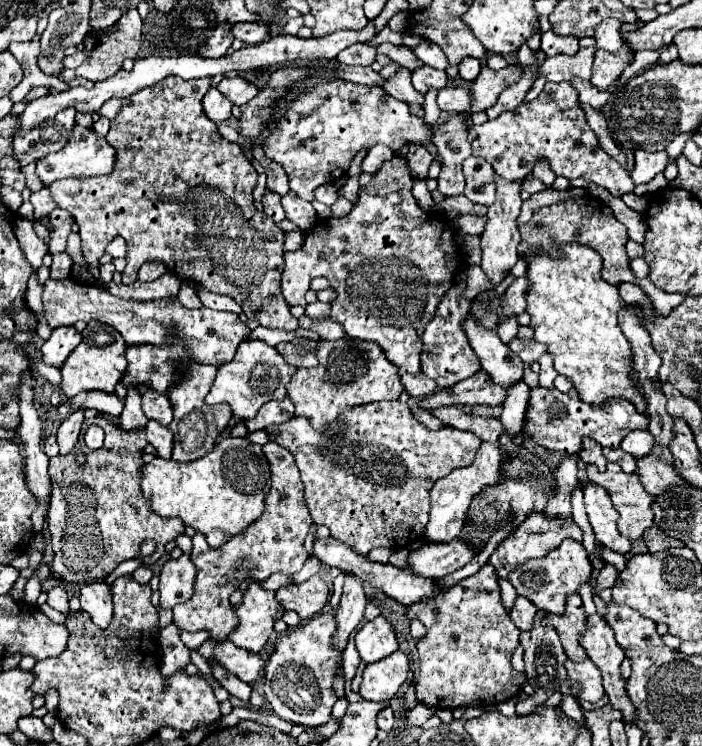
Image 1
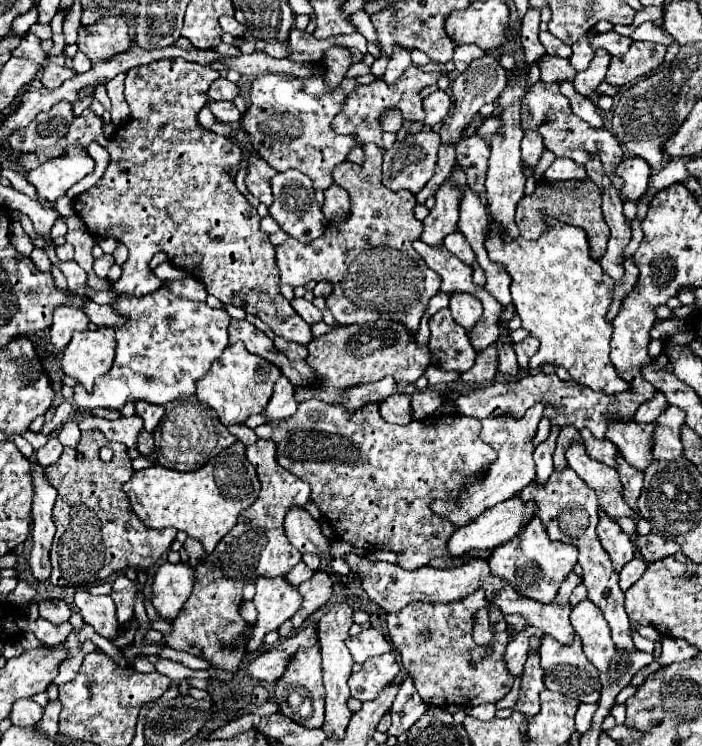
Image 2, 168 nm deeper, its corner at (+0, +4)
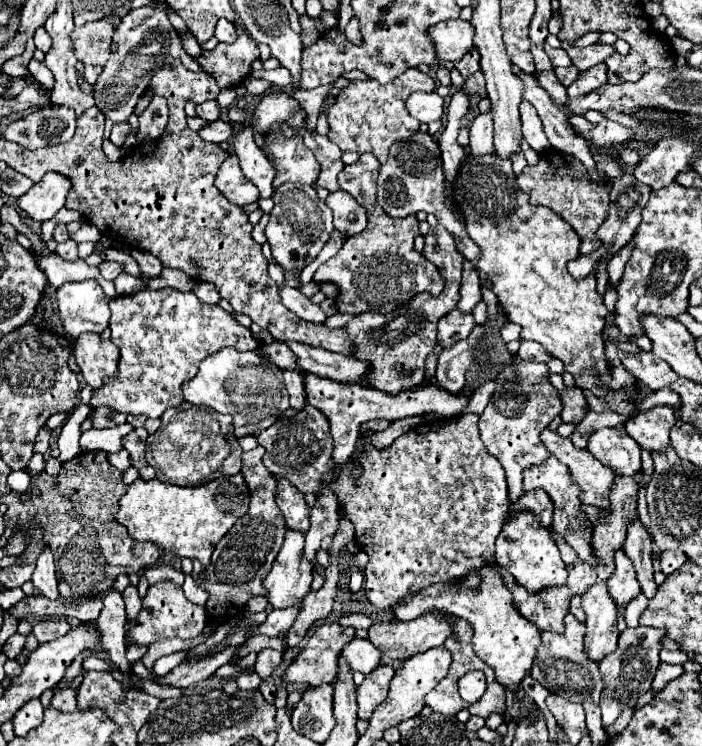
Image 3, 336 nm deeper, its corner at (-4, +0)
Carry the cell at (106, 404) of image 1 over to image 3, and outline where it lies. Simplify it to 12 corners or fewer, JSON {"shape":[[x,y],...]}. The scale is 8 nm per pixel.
{"shape":[[41,428],[34,443],[34,452],[49,449],[49,429]]}

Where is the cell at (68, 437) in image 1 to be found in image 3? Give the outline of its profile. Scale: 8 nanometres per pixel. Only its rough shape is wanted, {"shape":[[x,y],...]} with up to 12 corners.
{"shape":[[171,287],[109,301],[117,377],[91,407],[161,417],[251,329]]}

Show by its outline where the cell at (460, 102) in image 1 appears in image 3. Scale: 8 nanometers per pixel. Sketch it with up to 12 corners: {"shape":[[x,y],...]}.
{"shape":[[411,93],[405,107],[421,123],[443,117],[437,93]]}

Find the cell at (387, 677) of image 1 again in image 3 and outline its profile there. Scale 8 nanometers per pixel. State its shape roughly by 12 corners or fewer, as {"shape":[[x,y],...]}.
{"shape":[[375,669],[357,687],[357,717],[369,721],[395,675]]}

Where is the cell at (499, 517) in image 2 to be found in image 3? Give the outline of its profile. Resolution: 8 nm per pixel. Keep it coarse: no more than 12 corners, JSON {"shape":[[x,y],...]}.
{"shape":[[541,489],[523,493],[511,511],[531,509],[543,527],[553,523],[553,501]]}

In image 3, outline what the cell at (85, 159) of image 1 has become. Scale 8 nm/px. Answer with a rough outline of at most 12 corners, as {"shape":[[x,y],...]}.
{"shape":[[47,173],[23,197],[19,209],[37,223],[65,205],[71,181]]}

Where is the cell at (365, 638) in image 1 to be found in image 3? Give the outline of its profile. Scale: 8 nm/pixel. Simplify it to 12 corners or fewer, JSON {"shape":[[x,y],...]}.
{"shape":[[355,637],[341,655],[351,671],[363,675],[379,665],[371,641]]}

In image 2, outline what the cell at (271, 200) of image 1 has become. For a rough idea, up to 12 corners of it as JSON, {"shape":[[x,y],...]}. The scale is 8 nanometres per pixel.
{"shape":[[249,153],[247,189],[271,205],[271,179],[277,175],[261,157]]}

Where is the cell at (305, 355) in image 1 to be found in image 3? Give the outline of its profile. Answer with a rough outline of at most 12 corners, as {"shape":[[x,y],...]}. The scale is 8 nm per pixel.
{"shape":[[285,343],[261,345],[263,355],[279,369],[291,369],[295,355]]}

